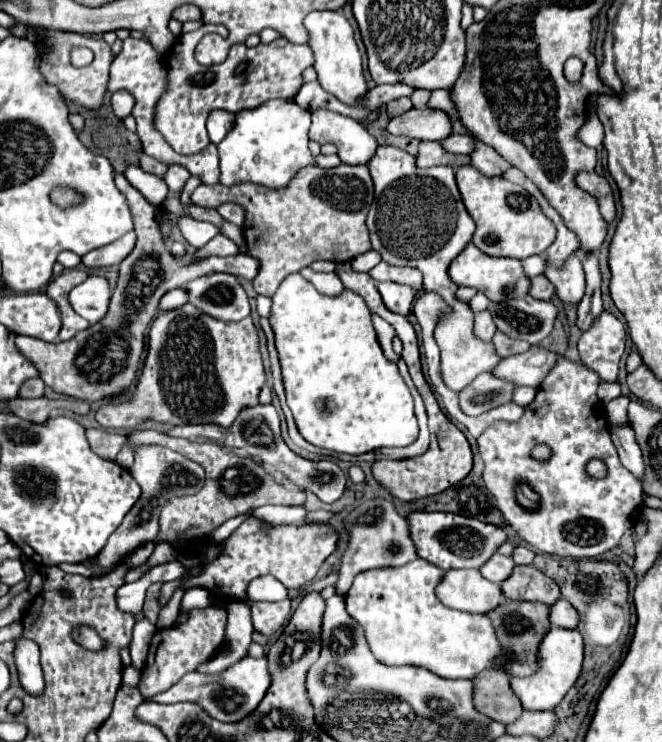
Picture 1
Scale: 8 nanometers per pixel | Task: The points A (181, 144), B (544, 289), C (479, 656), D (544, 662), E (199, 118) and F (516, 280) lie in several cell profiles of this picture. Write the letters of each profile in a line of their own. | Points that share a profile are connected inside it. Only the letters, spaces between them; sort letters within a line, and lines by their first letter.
A E
B
C
D
F

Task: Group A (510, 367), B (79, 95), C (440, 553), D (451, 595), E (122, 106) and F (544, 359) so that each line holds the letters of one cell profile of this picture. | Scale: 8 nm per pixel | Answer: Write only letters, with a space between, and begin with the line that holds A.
A F
B
C
D
E

